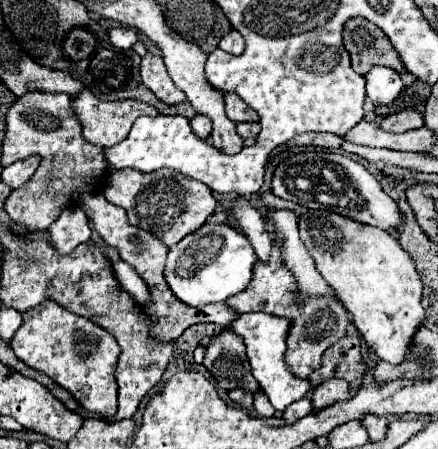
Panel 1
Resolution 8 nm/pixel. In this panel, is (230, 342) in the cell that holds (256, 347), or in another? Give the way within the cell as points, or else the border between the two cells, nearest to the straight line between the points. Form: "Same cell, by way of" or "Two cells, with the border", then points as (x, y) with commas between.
Two cells, with the border (228, 329), (242, 336), (242, 339), (245, 341), (246, 355), (249, 359), (254, 379), (259, 383), (260, 389)

